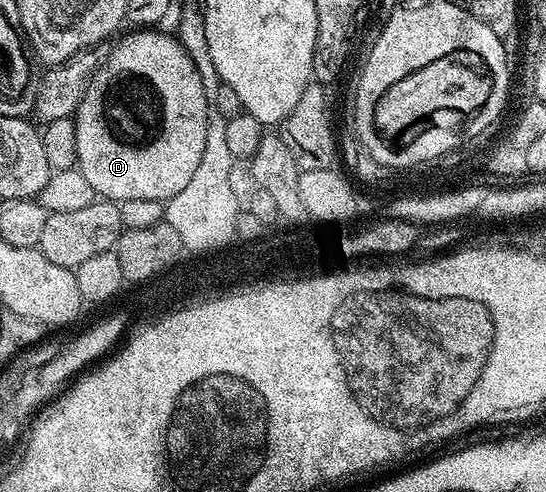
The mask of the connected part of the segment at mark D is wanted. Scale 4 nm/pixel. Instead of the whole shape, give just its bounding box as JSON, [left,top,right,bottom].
[73,28,209,204]

